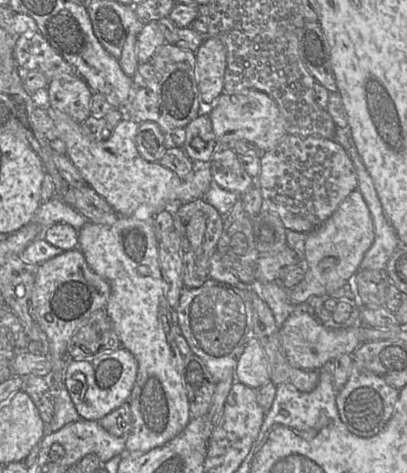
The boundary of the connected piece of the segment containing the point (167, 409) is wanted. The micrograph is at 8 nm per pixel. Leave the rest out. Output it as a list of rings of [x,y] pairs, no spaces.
[[[119,216],[112,225],[86,222],[78,231],[78,247],[87,264],[110,285],[110,296],[104,310],[110,317],[122,348],[133,354],[138,363],[137,376],[128,403],[132,415],[132,430],[126,437],[126,454],[143,453],[160,447],[175,438],[190,420],[189,404],[183,384],[183,356],[173,338],[174,310],[165,293],[159,265],[157,239],[150,218]]]

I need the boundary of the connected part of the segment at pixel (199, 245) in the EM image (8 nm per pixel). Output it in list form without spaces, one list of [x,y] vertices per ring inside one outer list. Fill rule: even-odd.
[[[198,199],[174,206],[172,217],[174,229],[181,241],[184,285],[188,288],[198,288],[209,278],[209,260],[217,252],[217,245],[223,231],[222,216],[205,200]]]

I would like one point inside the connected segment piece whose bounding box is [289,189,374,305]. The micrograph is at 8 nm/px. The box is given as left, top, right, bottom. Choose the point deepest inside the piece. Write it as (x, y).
(334, 251)

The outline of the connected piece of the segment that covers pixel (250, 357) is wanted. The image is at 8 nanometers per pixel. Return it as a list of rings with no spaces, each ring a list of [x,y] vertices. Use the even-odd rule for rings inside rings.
[[[256,338],[251,339],[239,358],[236,377],[240,383],[258,389],[271,382],[267,358]]]

